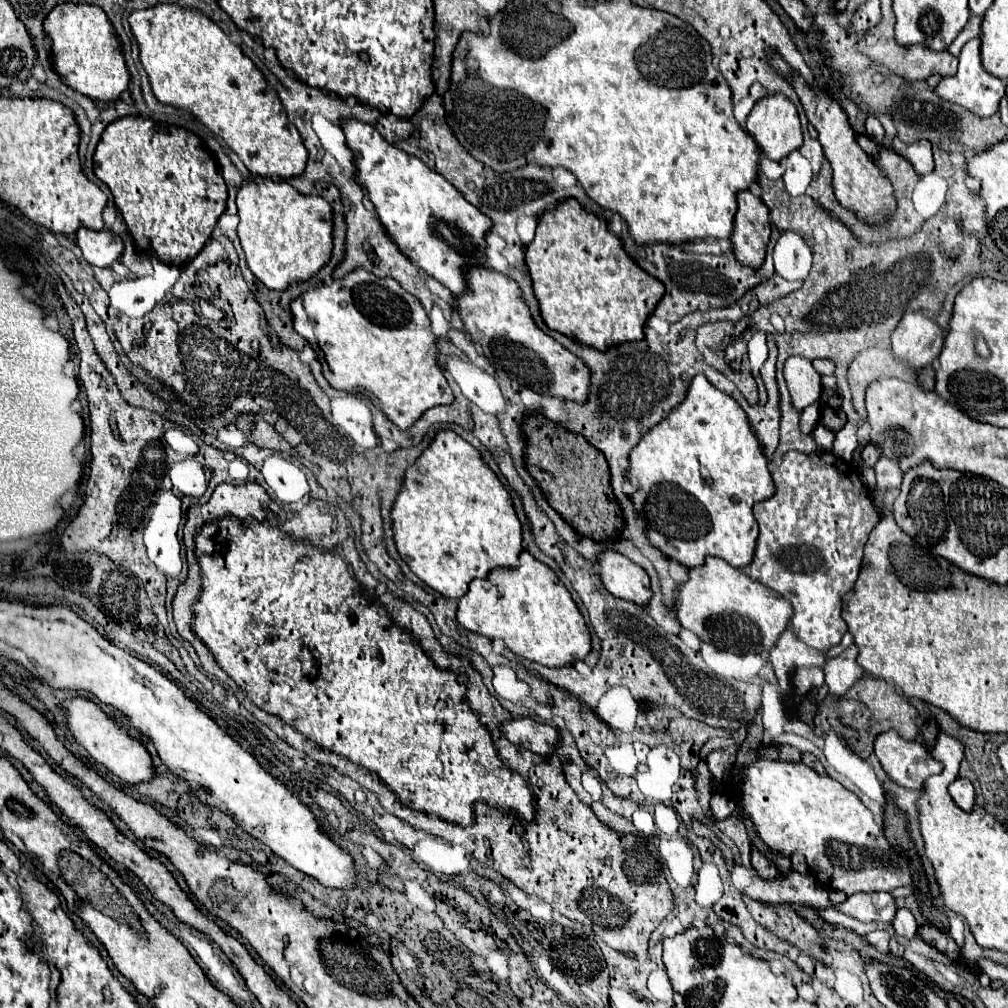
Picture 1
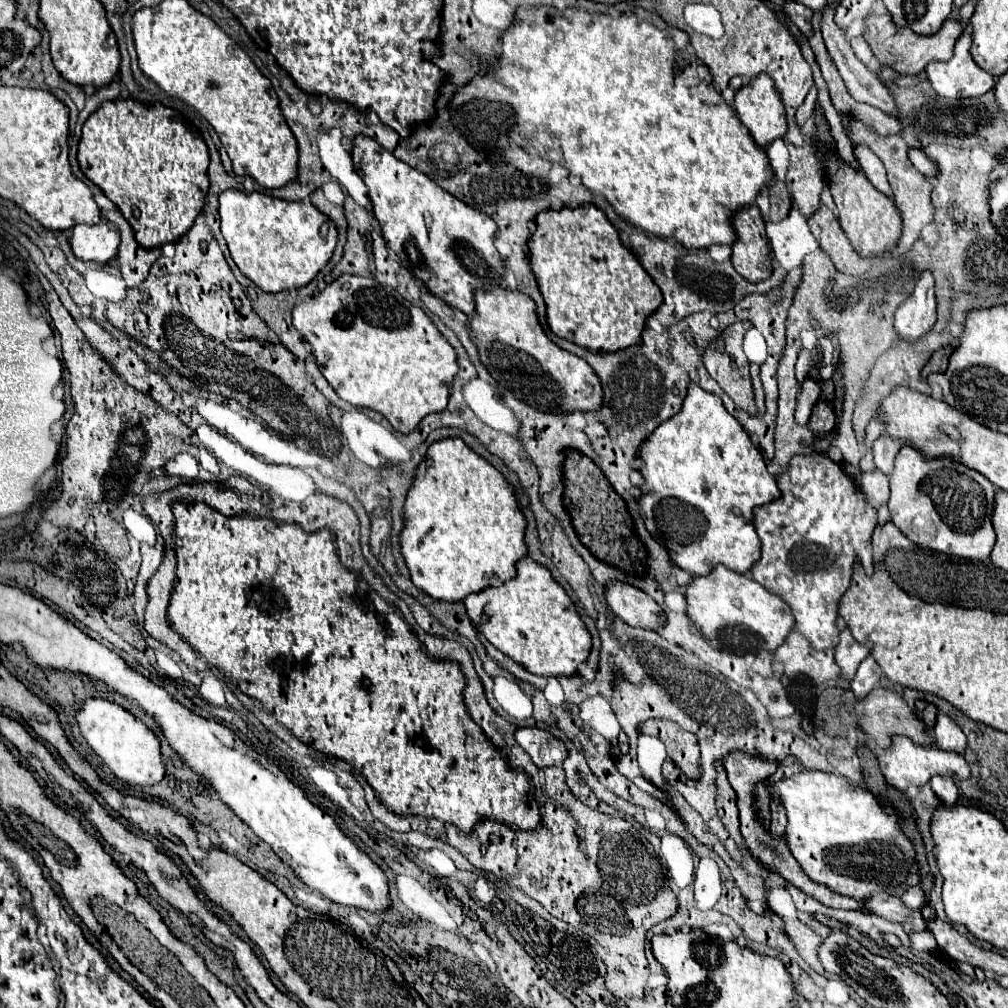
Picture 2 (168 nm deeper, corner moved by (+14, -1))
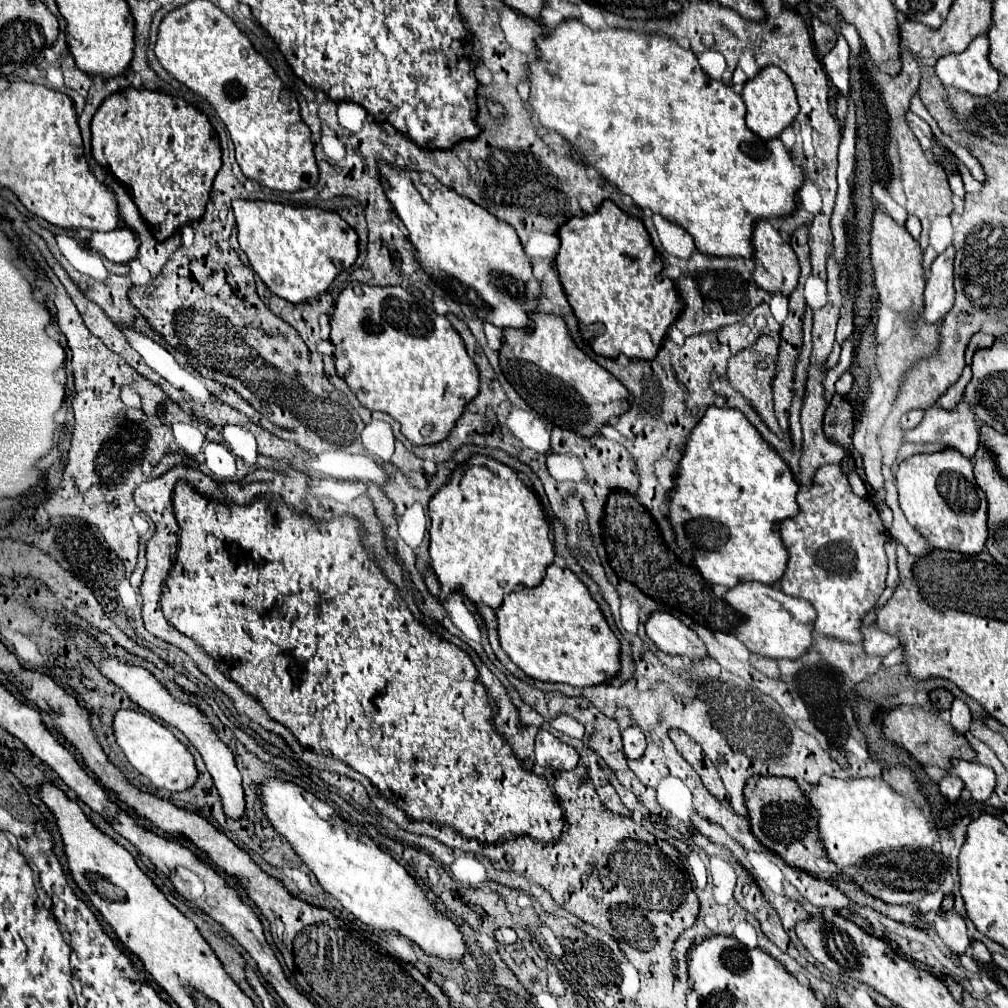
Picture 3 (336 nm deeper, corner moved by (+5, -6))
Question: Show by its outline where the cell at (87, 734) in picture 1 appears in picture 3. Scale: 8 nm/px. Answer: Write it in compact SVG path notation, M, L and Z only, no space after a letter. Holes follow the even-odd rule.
M119 710L115 714L113 730L115 730L117 744L123 748L127 760L143 776L147 776L153 782L153 786L165 788L169 792L183 792L197 782L199 770L195 766L193 754L187 750L183 742L175 738L175 734L169 728L155 722L151 716L135 712L135 710Z

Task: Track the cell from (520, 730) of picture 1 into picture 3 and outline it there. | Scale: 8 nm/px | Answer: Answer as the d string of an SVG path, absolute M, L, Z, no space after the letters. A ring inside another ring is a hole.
M539 730L535 740L535 758L539 766L555 770L573 770L579 762L575 748L567 746L547 730Z

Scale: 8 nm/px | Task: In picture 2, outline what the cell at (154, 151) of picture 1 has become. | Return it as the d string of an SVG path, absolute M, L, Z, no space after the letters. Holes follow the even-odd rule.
M132 99L108 101L94 111L84 123L78 149L82 173L118 207L124 219L132 225L136 241L146 249L162 247L164 243L176 243L194 225L208 193L208 161L208 147L204 139L194 135L176 111L166 109L160 103L142 105Z

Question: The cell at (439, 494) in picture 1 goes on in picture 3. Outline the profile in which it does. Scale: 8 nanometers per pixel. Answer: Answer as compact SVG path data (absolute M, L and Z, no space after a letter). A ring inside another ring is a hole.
M473 456L469 462L461 464L451 482L445 484L429 502L431 514L431 568L441 582L441 594L451 592L465 594L471 602L487 604L499 608L505 594L521 588L539 586L545 568L553 564L555 548L551 538L551 528L545 512L533 494L533 490L523 482L523 478L509 466L495 462L487 456Z

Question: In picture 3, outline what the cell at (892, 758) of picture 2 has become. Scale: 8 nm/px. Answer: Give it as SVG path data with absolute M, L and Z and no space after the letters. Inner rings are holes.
M953 760L953 768L949 772L963 780L965 788L971 792L973 800L977 800L977 802L985 802L993 794L995 784L997 784L995 772L977 762Z

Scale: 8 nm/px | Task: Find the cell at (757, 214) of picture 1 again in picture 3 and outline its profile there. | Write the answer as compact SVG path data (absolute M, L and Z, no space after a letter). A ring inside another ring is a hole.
M761 220L753 232L753 246L755 246L755 282L759 288L771 294L789 296L799 280L799 262L789 246L771 226L769 220Z

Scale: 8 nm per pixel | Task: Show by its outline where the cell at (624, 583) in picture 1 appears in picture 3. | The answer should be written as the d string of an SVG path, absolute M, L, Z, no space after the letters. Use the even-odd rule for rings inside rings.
M653 612L645 628L647 628L647 636L665 654L687 656L693 660L707 656L703 640L669 612Z

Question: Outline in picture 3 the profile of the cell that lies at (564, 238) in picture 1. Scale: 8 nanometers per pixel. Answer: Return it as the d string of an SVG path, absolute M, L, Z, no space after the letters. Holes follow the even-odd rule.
M605 200L597 212L571 218L559 230L559 238L561 250L555 258L555 264L567 300L579 318L585 342L589 342L595 354L605 358L617 358L619 354L625 354L627 358L655 358L663 346L669 326L683 310L683 300L679 300L675 282L663 274L663 262L651 244L651 236L643 222L623 212L615 202Z

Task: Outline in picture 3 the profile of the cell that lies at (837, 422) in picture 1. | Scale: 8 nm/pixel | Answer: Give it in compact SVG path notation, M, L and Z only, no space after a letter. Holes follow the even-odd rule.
M833 394L827 410L825 410L825 420L823 420L823 428L825 428L825 436L835 442L841 444L843 448L851 450L851 438L853 438L853 408L851 404L839 396Z

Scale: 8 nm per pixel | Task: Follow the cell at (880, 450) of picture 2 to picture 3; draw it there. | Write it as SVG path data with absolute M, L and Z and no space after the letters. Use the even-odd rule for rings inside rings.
M963 396L953 410L929 408L917 428L907 430L907 442L945 442L959 450L963 456L971 458L977 450L981 420L977 420L969 400Z

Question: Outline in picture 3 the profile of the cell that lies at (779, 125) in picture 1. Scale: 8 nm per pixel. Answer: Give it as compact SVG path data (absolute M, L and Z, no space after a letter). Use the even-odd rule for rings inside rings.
M767 66L761 68L759 74L753 80L747 80L741 92L745 106L747 106L747 126L751 132L755 132L757 136L769 140L779 136L789 124L793 124L797 112L799 112L799 104L793 92L793 84L789 80L789 76L777 68L777 66Z

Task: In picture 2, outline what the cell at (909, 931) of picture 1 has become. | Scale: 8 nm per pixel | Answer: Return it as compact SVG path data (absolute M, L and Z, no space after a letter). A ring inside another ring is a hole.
M912 931L910 935L910 945L914 951L938 951L938 945L936 945L936 939L930 931Z

